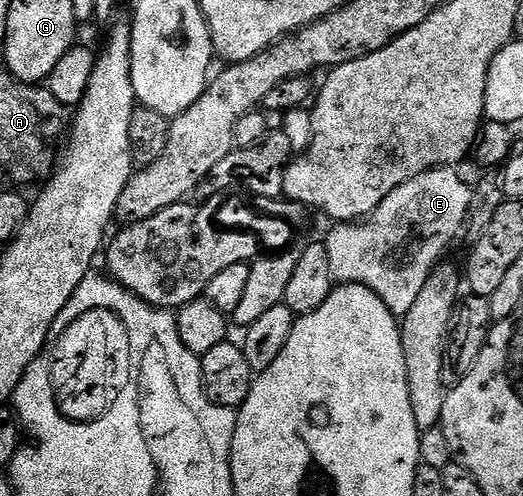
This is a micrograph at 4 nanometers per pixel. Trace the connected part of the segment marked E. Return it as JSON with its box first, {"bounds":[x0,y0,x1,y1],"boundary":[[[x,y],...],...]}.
{"bounds":[323,168,473,316],"boundary":[[[438,168],[436,170],[423,170],[416,174],[411,180],[407,180],[403,184],[399,184],[399,188],[395,188],[395,192],[391,192],[391,196],[387,196],[383,200],[383,204],[379,204],[379,208],[375,208],[375,212],[368,218],[354,222],[352,224],[337,224],[332,227],[333,231],[323,238],[325,247],[327,248],[327,256],[331,259],[331,272],[334,279],[341,284],[352,284],[355,286],[366,286],[371,292],[375,292],[375,296],[379,296],[379,300],[383,300],[383,304],[387,304],[387,308],[395,315],[403,316],[407,312],[411,312],[411,304],[415,304],[415,300],[419,296],[419,292],[423,292],[423,284],[427,284],[427,280],[431,276],[431,272],[437,266],[440,266],[445,254],[449,250],[449,245],[457,238],[457,233],[462,233],[463,227],[466,225],[469,209],[471,208],[471,196],[473,191],[470,183],[465,183],[453,168]]]}

